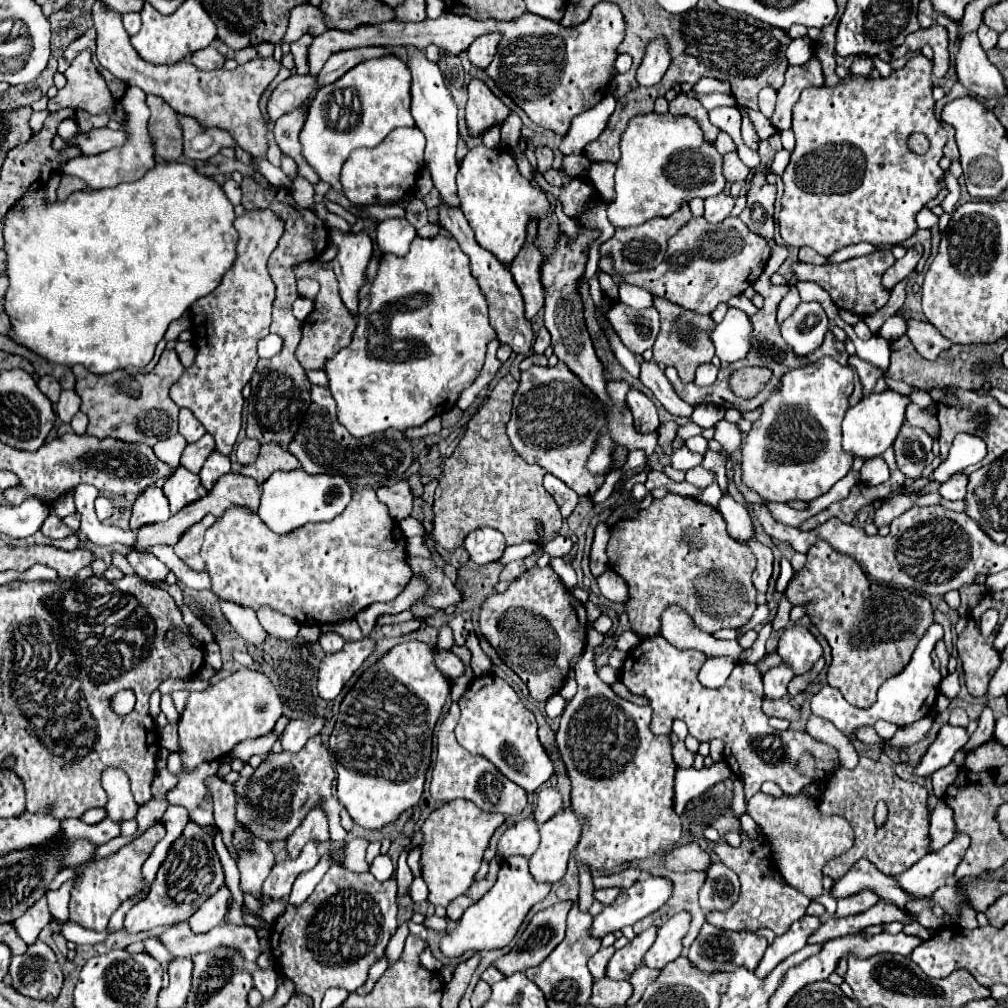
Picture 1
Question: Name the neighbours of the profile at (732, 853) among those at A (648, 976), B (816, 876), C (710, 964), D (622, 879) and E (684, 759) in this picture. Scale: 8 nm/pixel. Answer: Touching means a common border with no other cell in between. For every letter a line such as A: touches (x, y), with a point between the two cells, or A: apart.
A: apart
B: touches (771, 855)
C: touches (729, 930)
D: apart
E: apart

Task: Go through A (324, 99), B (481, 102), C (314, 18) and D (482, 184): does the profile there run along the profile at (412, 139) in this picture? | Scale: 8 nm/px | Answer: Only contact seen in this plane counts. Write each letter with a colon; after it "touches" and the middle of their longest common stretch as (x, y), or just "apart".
A: touches (367, 147)
B: apart
C: apart
D: apart

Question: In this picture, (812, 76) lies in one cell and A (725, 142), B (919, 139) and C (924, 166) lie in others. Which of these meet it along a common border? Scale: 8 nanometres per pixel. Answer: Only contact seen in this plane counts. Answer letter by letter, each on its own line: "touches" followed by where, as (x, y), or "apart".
A: apart
B: apart
C: touches (798, 98)

